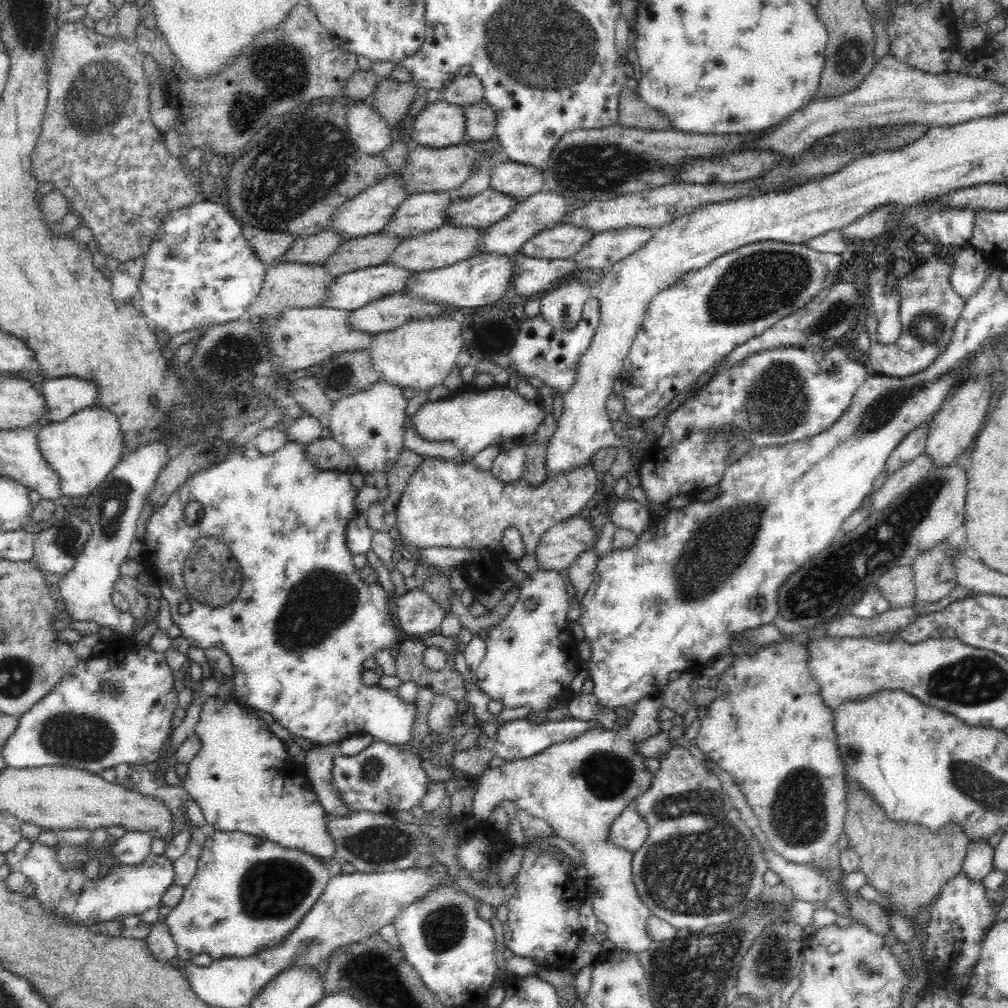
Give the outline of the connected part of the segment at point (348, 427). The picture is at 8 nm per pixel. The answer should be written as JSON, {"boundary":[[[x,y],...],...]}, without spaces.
{"boundary":[[[379,380],[365,391],[348,395],[333,403],[329,418],[329,428],[334,433],[332,438],[346,448],[355,459],[359,471],[385,472],[386,464],[394,465],[395,459],[401,453],[404,422],[408,421],[408,401],[400,389]]]}

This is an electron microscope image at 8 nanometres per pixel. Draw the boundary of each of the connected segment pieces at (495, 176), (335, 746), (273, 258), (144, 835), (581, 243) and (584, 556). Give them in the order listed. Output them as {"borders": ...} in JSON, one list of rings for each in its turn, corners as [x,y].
{"borders":[[[[502,162],[492,167],[490,187],[510,198],[526,199],[546,189],[545,174],[529,165]]],[[[340,742],[312,743],[306,750],[303,765],[304,777],[312,785],[325,812],[347,816],[348,807],[342,803],[331,774],[333,758],[340,754]]],[[[243,225],[244,237],[254,249],[256,256],[265,262],[267,266],[274,266],[282,260],[279,258],[285,255],[286,252],[292,250],[297,237],[282,232],[268,232],[253,228],[250,225]]],[[[128,831],[125,835],[118,838],[115,845],[108,844],[105,852],[98,854],[99,857],[106,856],[108,850],[113,850],[116,858],[120,860],[119,866],[122,864],[140,864],[151,852],[153,837],[147,832]]],[[[564,222],[552,230],[544,230],[522,246],[521,254],[539,259],[573,258],[574,254],[590,246],[596,234],[592,231]]],[[[594,548],[588,549],[586,552],[582,552],[568,568],[565,568],[566,574],[560,572],[562,579],[568,578],[568,582],[574,587],[580,608],[586,591],[593,583],[597,562],[598,557],[594,553]]]]}

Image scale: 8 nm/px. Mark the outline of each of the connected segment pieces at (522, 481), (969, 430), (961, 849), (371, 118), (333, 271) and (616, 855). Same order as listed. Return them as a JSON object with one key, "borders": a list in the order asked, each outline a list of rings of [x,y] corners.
{"borders":[[[[422,456],[422,461],[414,468],[401,493],[395,513],[397,514],[396,529],[405,544],[413,544],[419,549],[431,546],[468,549],[470,558],[465,560],[465,564],[461,565],[460,569],[466,571],[469,587],[473,586],[473,590],[478,590],[486,587],[493,588],[497,578],[504,572],[498,558],[504,556],[502,537],[506,529],[516,528],[523,541],[524,554],[534,555],[543,534],[546,534],[556,523],[579,515],[580,510],[589,505],[592,498],[596,496],[598,482],[597,472],[589,462],[568,472],[547,474],[546,479],[535,486],[525,478],[520,478],[516,482],[500,482],[492,474],[491,469],[480,469],[472,459],[462,456],[460,461],[452,461]]],[[[976,377],[964,381],[951,395],[948,395],[940,410],[934,415],[927,432],[924,455],[932,461],[932,468],[955,463],[963,452],[971,448],[978,432],[988,417],[988,404],[992,394],[992,379]]],[[[850,784],[845,794],[847,813],[845,829],[850,848],[860,857],[859,869],[866,876],[866,884],[887,898],[888,914],[899,916],[916,926],[920,909],[931,914],[931,906],[939,897],[942,887],[959,875],[969,842],[958,825],[946,825],[939,833],[932,833],[920,825],[894,823],[886,817],[880,805],[858,784]]],[[[356,103],[347,112],[352,142],[367,155],[382,156],[392,144],[391,128],[372,106]]],[[[388,231],[348,239],[348,242],[340,246],[325,262],[324,270],[327,274],[339,277],[348,271],[386,264],[403,240]]],[[[650,697],[642,698],[635,705],[636,713],[629,716],[630,722],[627,727],[621,726],[616,731],[603,727],[590,729],[576,738],[549,746],[530,758],[506,761],[499,767],[484,770],[478,780],[475,780],[476,792],[473,796],[471,817],[474,822],[484,823],[499,802],[512,800],[518,811],[526,811],[530,816],[545,820],[556,835],[568,840],[572,846],[576,846],[584,854],[585,866],[589,872],[585,880],[586,896],[592,903],[596,919],[608,927],[606,932],[608,940],[614,944],[616,949],[626,949],[638,954],[648,950],[651,943],[648,931],[644,927],[651,913],[634,890],[630,864],[632,853],[606,841],[614,818],[620,816],[622,809],[630,805],[630,800],[634,796],[648,790],[653,780],[653,774],[644,767],[643,756],[636,753],[636,744],[661,732],[658,727],[660,726],[658,711],[663,702],[660,697]]]]}

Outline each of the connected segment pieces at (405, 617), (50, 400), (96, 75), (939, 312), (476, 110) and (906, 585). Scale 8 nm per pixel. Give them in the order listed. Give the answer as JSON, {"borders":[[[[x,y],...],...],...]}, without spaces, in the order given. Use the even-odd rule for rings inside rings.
{"borders":[[[[423,589],[408,590],[400,598],[393,598],[397,628],[409,638],[438,633],[445,617],[444,609]]],[[[62,377],[44,381],[39,389],[47,404],[48,414],[41,425],[62,422],[79,410],[97,404],[98,387],[89,380],[78,377]]],[[[74,20],[57,28],[56,34],[54,34],[54,42],[52,42],[52,54],[48,56],[46,67],[48,67],[48,74],[46,74],[48,94],[46,94],[44,118],[42,124],[40,124],[40,134],[36,138],[36,146],[29,156],[33,178],[40,186],[44,183],[52,184],[53,191],[58,191],[64,196],[68,206],[67,213],[78,215],[79,226],[92,231],[92,237],[98,245],[98,251],[104,253],[106,258],[111,257],[123,263],[144,257],[145,254],[148,254],[152,242],[157,240],[157,231],[161,228],[163,220],[173,211],[191,206],[201,200],[201,194],[192,174],[169,153],[163,139],[163,133],[155,127],[151,119],[150,89],[144,70],[144,55],[138,50],[134,42],[117,35],[114,38],[106,38],[106,36],[94,32],[93,29],[88,29],[82,20]]],[[[938,255],[927,259],[899,280],[901,337],[894,343],[882,345],[876,336],[876,317],[867,316],[866,332],[871,342],[868,355],[870,368],[876,374],[904,378],[926,370],[948,346],[953,328],[965,308],[965,301],[956,294],[949,281],[951,263]]],[[[484,100],[463,107],[466,132],[476,142],[488,142],[496,134],[496,111]]],[[[899,566],[888,569],[877,580],[875,589],[888,601],[888,609],[911,607],[916,602],[913,568]]]]}

